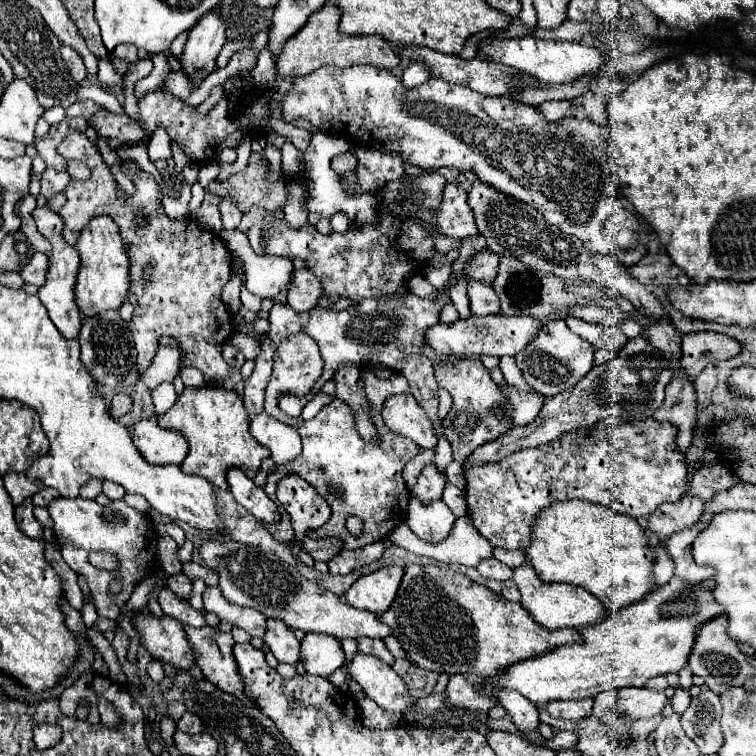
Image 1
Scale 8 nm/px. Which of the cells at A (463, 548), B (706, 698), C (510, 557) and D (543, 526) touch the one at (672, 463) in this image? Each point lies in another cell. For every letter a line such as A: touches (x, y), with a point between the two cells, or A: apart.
A: touches (479, 532)
B: apart
C: touches (509, 549)
D: touches (579, 500)

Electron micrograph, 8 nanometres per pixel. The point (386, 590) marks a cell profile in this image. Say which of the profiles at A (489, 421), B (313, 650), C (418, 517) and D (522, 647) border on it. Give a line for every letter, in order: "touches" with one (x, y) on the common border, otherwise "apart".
A: apart
B: apart
C: apart
D: touches (396, 593)

